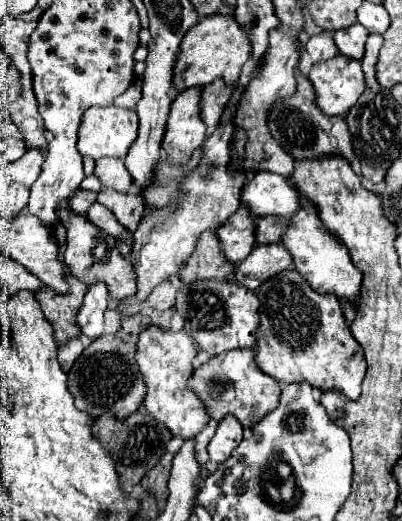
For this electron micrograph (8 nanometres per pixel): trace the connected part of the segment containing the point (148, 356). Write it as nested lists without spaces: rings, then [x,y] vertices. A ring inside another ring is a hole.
[[[151,325],[139,335],[137,363],[147,381],[147,397],[143,401],[143,409],[159,423],[163,423],[173,435],[181,435],[183,439],[195,437],[211,419],[199,395],[189,387],[195,357],[197,343],[185,329],[167,331]]]

